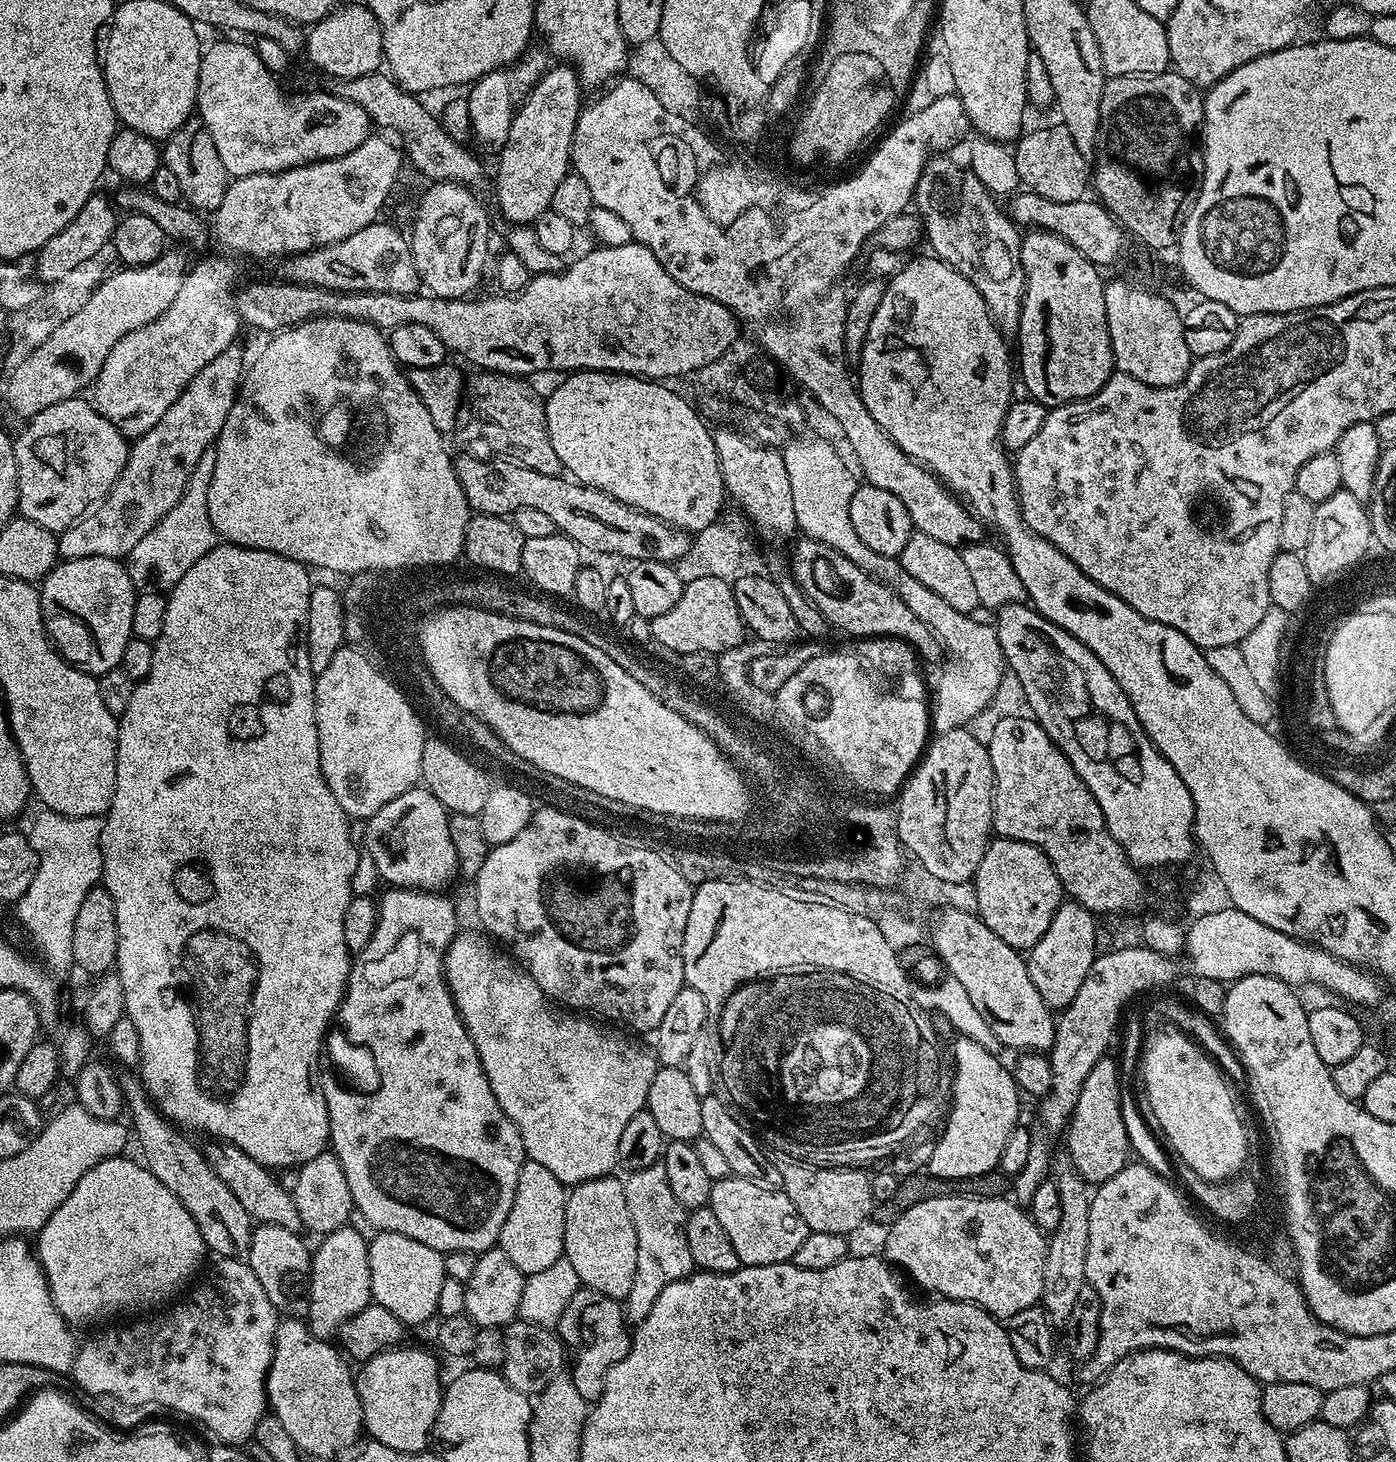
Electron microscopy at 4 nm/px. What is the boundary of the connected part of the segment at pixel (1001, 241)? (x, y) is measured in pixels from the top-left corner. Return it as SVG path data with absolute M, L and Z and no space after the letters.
M933 158L929 160L927 166L924 167L924 173L920 175L920 181L916 187L914 208L917 208L915 211L918 213L918 218L922 223L922 232L926 237L926 244L928 240L929 246L932 247L932 249L930 249L931 255L935 257L935 259L943 260L944 263L949 264L951 268L958 270L958 274L962 274L962 278L966 278L970 281L978 290L978 294L982 294L982 302L986 302L986 310L990 314L990 318L995 322L998 331L1006 338L1015 337L1020 330L1020 315L1022 314L1022 302L1024 301L1024 271L1022 270L1022 258L1020 257L1021 229L1014 223L1011 215L1009 215L1005 209L1003 212L1003 210L996 205L996 203L998 203L997 197L984 188L982 182L978 180L972 171L969 171L969 169L964 166L959 168L954 161L948 159L952 158Z

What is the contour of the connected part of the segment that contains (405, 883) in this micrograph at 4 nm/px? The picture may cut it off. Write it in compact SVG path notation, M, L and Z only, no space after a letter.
M417 786L406 790L406 794L398 794L398 798L393 798L390 802L386 802L386 806L382 806L382 810L378 810L372 816L367 817L364 828L364 844L362 840L362 848L372 859L372 864L376 867L376 872L385 880L385 885L393 888L419 888L421 892L434 892L444 890L444 887L451 882L452 879L457 879L458 869L456 867L456 855L454 854L454 838L450 836L450 826L448 825L448 817L450 813L447 808L442 806L442 802L438 802L438 798L434 798L434 794L430 794L430 790L423 786Z

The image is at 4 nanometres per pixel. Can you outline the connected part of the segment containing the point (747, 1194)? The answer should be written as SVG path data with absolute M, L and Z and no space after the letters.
M729 1174L721 1180L713 1180L707 1207L714 1210L722 1230L726 1230L726 1238L730 1238L730 1246L734 1246L741 1265L750 1268L789 1263L794 1250L802 1246L802 1238L809 1233L794 1202L790 1202L779 1187L755 1184L741 1176Z

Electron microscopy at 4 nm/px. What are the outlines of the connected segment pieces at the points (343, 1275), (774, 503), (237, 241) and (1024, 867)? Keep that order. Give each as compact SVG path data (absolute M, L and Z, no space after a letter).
M349 1226L327 1233L324 1240L312 1252L312 1274L308 1282L308 1329L318 1338L331 1341L339 1337L340 1328L354 1314L373 1303L370 1286L369 1241L364 1240L356 1229Z
M722 428L713 433L719 469L722 470L725 493L741 504L753 524L768 536L786 536L797 531L794 498L787 477L783 455L750 439L739 429Z
M370 134L364 139L362 146L358 146L358 150L350 150L350 154L342 154L338 158L315 160L313 164L303 164L285 172L263 172L262 174L237 176L229 183L226 190L226 198L222 198L222 206L218 206L214 213L214 219L216 219L216 228L214 224L215 243L217 240L222 247L229 248L230 251L237 252L240 256L253 256L256 260L268 260L271 256L276 256L275 258L287 258L289 256L296 256L299 252L309 252L327 244L342 242L342 238L350 238L350 234L358 234L358 230L362 230L362 226L370 226L381 219L380 211L383 210L384 203L388 200L402 164L404 166L404 156L396 144L394 146L384 136Z
M996 838L991 841L974 877L976 907L980 920L1006 946L1027 950L1046 934L1046 926L1062 903L1060 879L1046 854L1038 846L1021 840Z

